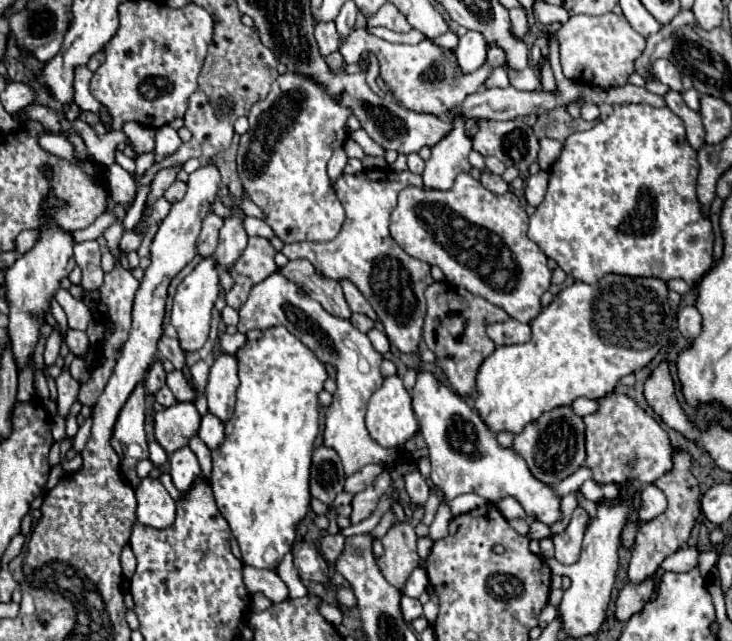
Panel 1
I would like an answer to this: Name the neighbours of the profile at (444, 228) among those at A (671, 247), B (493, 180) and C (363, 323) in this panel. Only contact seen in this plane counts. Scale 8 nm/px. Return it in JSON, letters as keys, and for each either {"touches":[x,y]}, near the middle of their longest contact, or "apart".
{"A":{"touches":[533,241]},"B":{"touches":[491,190]},"C":"apart"}

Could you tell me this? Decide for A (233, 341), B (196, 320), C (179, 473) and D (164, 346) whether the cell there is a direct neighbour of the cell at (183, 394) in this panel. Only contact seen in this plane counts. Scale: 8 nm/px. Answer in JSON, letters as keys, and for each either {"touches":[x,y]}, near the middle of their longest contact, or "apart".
{"A":"apart","B":"apart","C":"apart","D":{"touches":[182,372]}}

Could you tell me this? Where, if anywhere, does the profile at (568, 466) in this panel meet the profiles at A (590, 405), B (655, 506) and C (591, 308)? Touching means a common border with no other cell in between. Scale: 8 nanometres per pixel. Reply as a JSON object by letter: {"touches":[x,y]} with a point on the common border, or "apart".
{"A":{"touches":[576,412]},"B":"apart","C":{"touches":[541,415]}}

